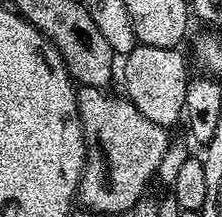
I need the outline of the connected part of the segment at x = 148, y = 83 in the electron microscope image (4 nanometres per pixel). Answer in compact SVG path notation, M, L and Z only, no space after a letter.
M139 43L123 57L125 61L124 96L135 107L139 107L139 113L145 118L168 129L172 128L177 121L179 123L184 114L187 87L191 80L190 62L187 57L187 62L185 62L185 57L181 52L180 48L151 47Z

